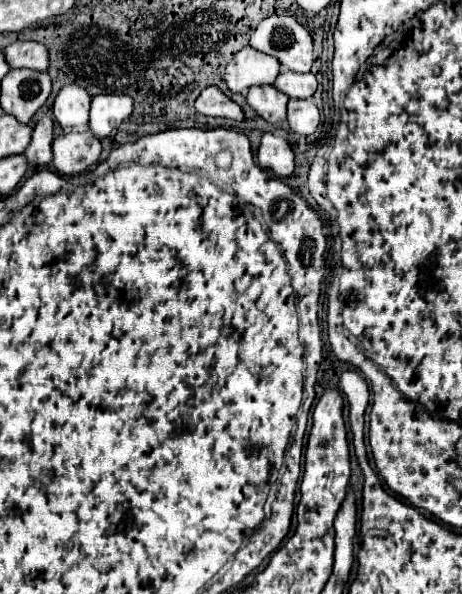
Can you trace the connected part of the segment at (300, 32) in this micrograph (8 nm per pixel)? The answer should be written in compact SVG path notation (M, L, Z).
M293 16L265 18L249 38L249 46L275 56L291 72L309 72L313 42L309 32Z

